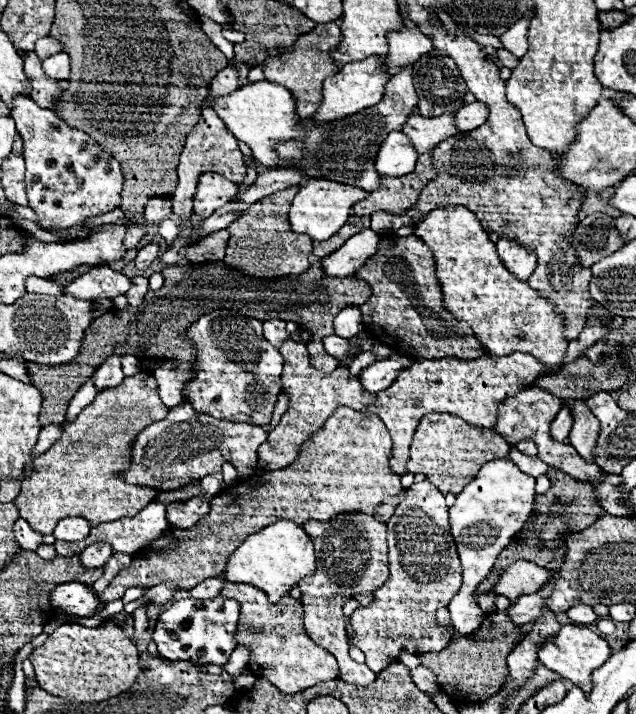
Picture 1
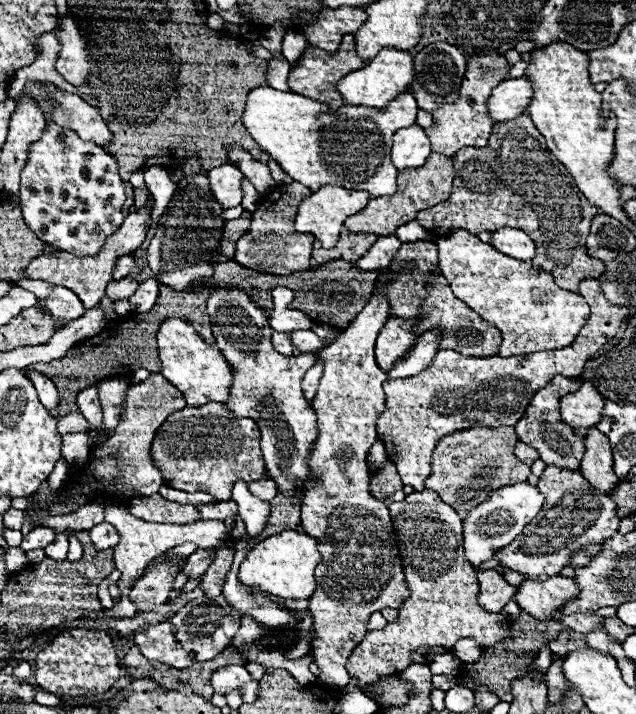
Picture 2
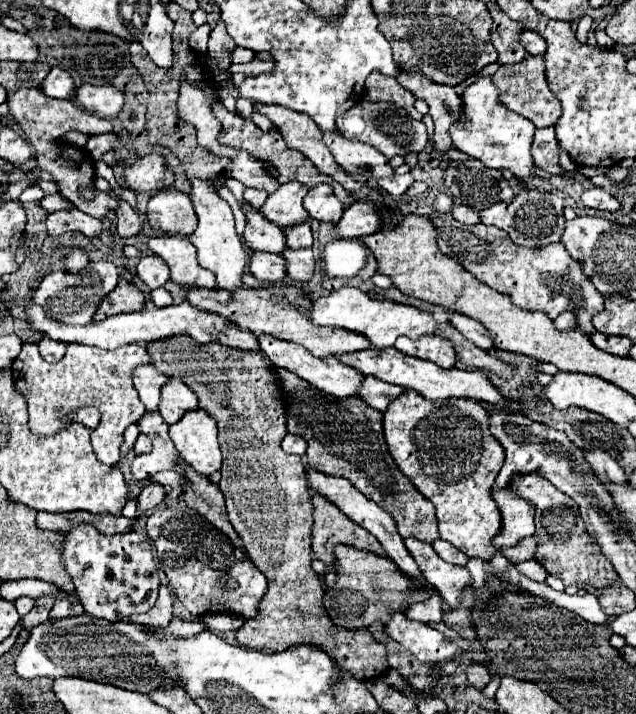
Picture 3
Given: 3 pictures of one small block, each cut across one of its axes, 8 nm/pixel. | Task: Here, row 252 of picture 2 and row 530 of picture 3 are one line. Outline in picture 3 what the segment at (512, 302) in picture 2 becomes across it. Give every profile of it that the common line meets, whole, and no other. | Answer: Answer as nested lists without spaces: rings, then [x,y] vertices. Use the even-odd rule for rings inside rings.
[[[404,390],[396,400],[390,402],[388,410],[384,412],[382,424],[388,450],[394,462],[420,490],[420,494],[424,494],[436,506],[440,538],[448,540],[466,556],[488,562],[496,554],[492,538],[498,536],[502,528],[500,508],[492,498],[490,490],[504,464],[504,448],[500,446],[500,442],[496,442],[496,438],[492,438],[488,430],[488,414],[484,412],[484,408],[478,402],[464,398],[448,398],[432,402],[420,398],[420,394],[416,394],[414,390]]]

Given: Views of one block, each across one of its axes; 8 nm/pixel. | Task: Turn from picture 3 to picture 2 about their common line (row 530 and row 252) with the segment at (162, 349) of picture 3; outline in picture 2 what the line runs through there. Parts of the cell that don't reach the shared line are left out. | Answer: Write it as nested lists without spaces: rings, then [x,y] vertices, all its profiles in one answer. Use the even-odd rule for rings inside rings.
[[[300,182],[292,184],[276,184],[260,198],[260,208],[254,212],[252,228],[246,232],[238,244],[234,260],[244,264],[244,268],[256,268],[260,272],[288,275],[296,272],[296,268],[310,268],[310,254],[312,254],[312,234],[302,234],[294,230],[294,218],[298,212],[300,202],[310,196],[312,192],[304,188]]]

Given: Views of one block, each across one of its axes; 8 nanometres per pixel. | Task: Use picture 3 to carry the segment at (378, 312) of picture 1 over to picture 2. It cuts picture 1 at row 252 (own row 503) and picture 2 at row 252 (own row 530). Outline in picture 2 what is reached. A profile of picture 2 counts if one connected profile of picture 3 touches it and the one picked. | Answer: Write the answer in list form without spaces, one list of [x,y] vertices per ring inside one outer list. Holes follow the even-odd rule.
[[[410,242],[400,246],[390,266],[396,270],[396,276],[392,282],[384,284],[384,292],[390,302],[390,314],[406,320],[420,316],[422,322],[414,328],[414,332],[418,334],[424,334],[424,330],[428,328],[440,328],[442,330],[440,350],[452,348],[464,356],[474,356],[474,358],[496,356],[502,342],[498,328],[476,316],[476,312],[472,312],[462,300],[458,300],[448,288],[444,276],[436,276],[432,288],[424,286],[424,282],[430,278],[430,270],[436,266],[438,266],[438,248],[434,242]]]

